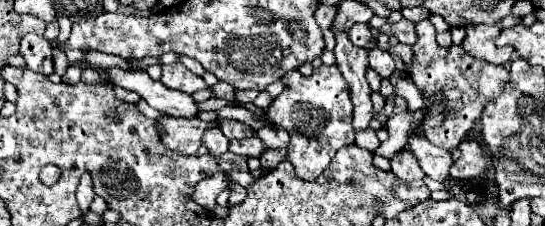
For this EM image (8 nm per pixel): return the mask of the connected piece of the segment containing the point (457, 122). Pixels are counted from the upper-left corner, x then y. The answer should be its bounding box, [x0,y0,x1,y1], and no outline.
[409,20,509,152]

